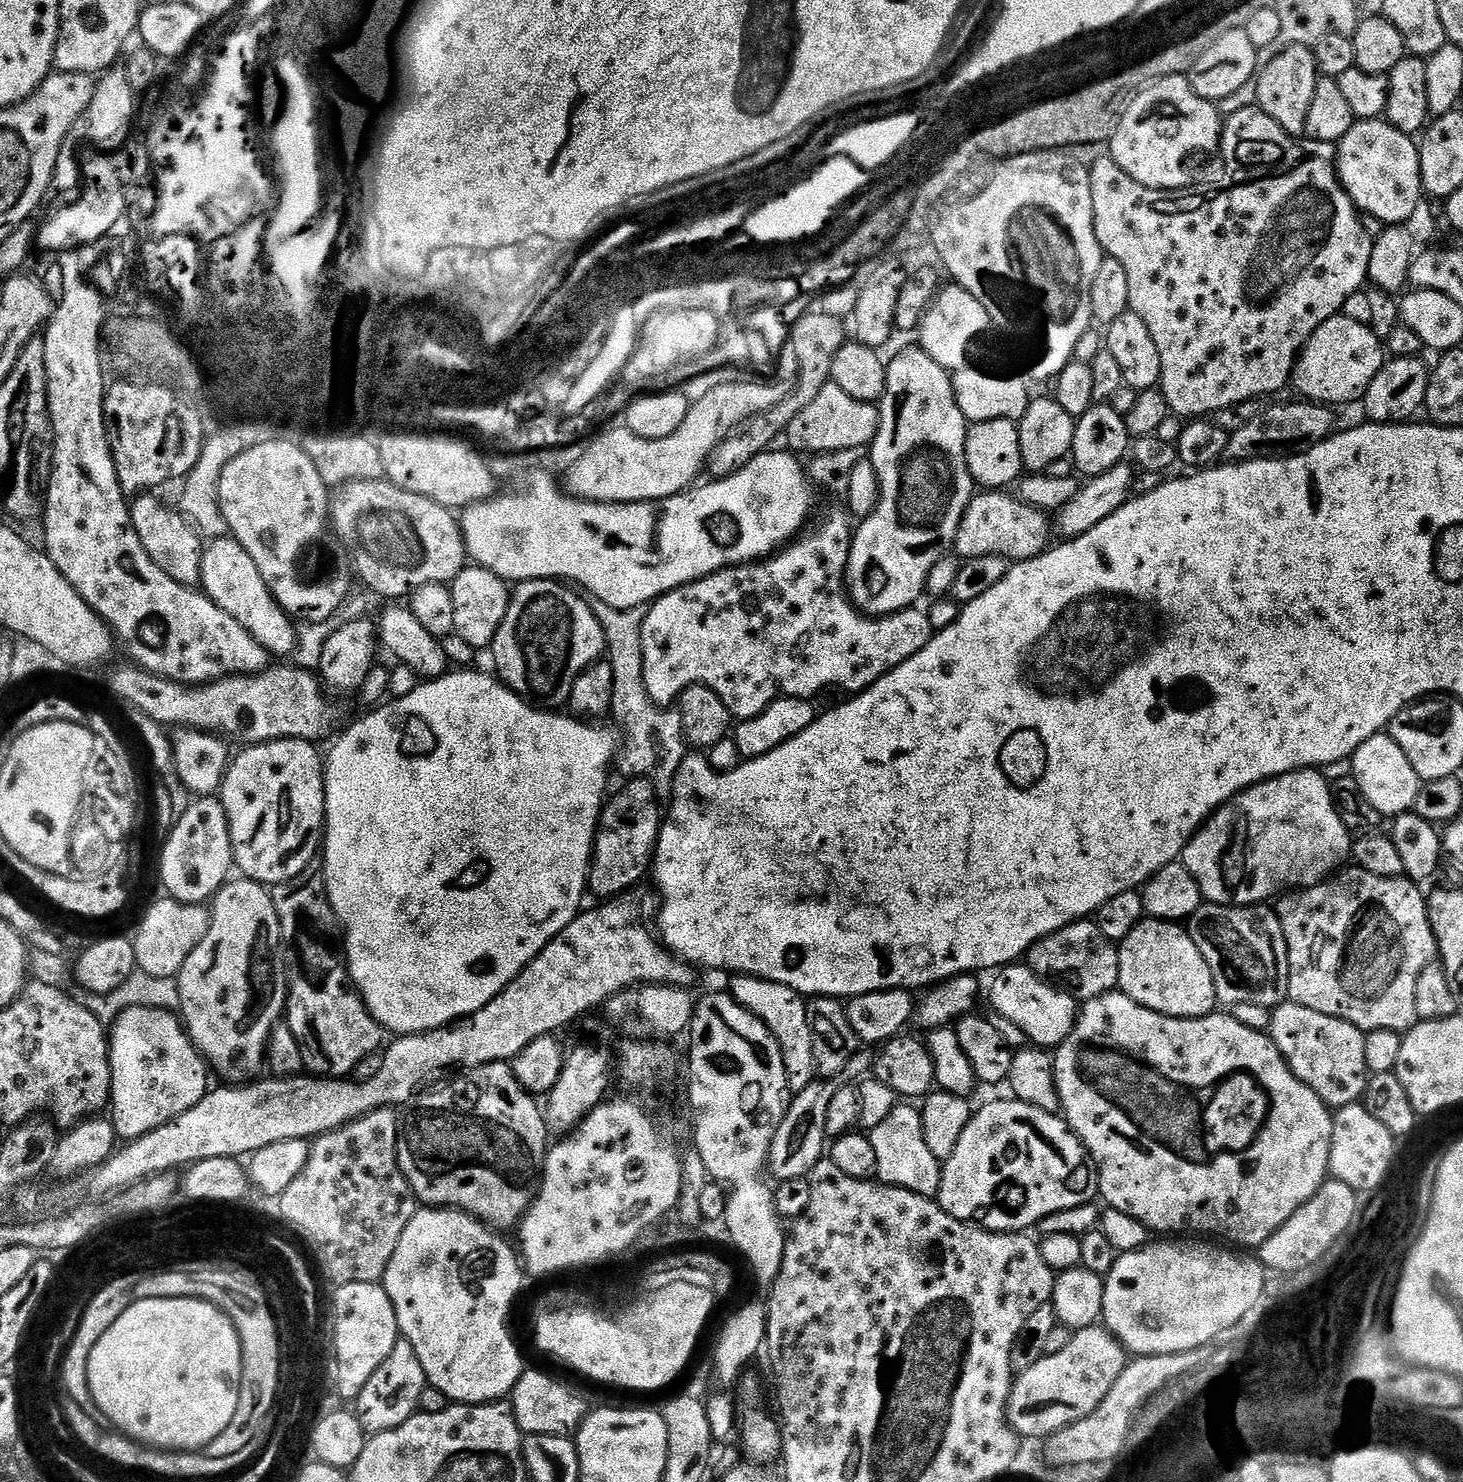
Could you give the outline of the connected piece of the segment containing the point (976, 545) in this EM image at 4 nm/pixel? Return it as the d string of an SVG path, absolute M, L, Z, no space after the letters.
M984 490L973 495L960 518L954 552L964 560L979 556L1007 556L1009 561L1019 562L1039 556L1049 544L1050 520L1045 513L1022 503L1007 491Z

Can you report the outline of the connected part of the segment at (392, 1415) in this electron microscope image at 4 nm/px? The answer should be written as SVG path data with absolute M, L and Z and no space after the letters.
M399 1339L388 1357L370 1374L366 1386L362 1386L359 1396L354 1401L354 1411L360 1420L365 1433L375 1434L394 1430L402 1426L418 1411L418 1398L422 1398L422 1390L429 1387L426 1370L422 1370L422 1362L418 1362L418 1354L414 1354L414 1346L406 1339Z

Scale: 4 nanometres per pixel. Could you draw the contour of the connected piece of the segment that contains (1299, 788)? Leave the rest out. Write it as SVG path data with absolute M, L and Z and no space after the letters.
M1301 768L1272 776L1237 793L1208 817L1203 827L1184 845L1182 853L1182 863L1196 879L1200 895L1207 903L1260 906L1272 895L1323 884L1351 857L1353 833L1338 816L1329 781L1324 781L1323 774L1315 768Z

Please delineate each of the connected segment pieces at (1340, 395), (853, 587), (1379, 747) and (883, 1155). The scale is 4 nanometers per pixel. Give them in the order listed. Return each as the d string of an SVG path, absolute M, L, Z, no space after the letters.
M1345 314L1331 316L1299 349L1296 366L1292 370L1291 387L1301 392L1303 399L1325 406L1359 401L1365 388L1374 382L1378 370L1386 363L1386 349L1382 340L1367 323L1359 324Z
M853 531L848 546L847 567L844 569L846 592L852 603L866 616L889 616L892 612L900 612L903 608L911 608L916 599L926 592L928 574L934 562L938 562L945 552L860 552L860 536Z
M1377 734L1366 738L1356 752L1352 753L1351 764L1350 776L1357 784L1360 797L1373 813L1376 811L1380 816L1395 818L1411 809L1422 781L1418 778L1414 766L1410 766L1410 760L1406 758L1406 754L1402 754L1402 746L1394 742L1392 735Z
M915 1107L896 1108L885 1120L878 1121L872 1128L870 1141L876 1159L874 1176L879 1183L905 1188L919 1196L935 1197L940 1188L942 1164L937 1156L930 1154L930 1146L926 1146L924 1132L920 1128L920 1114Z

